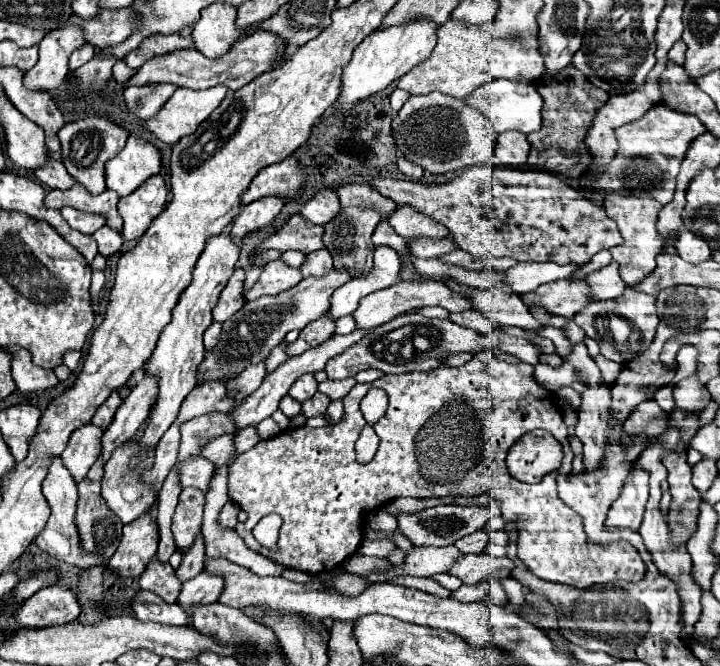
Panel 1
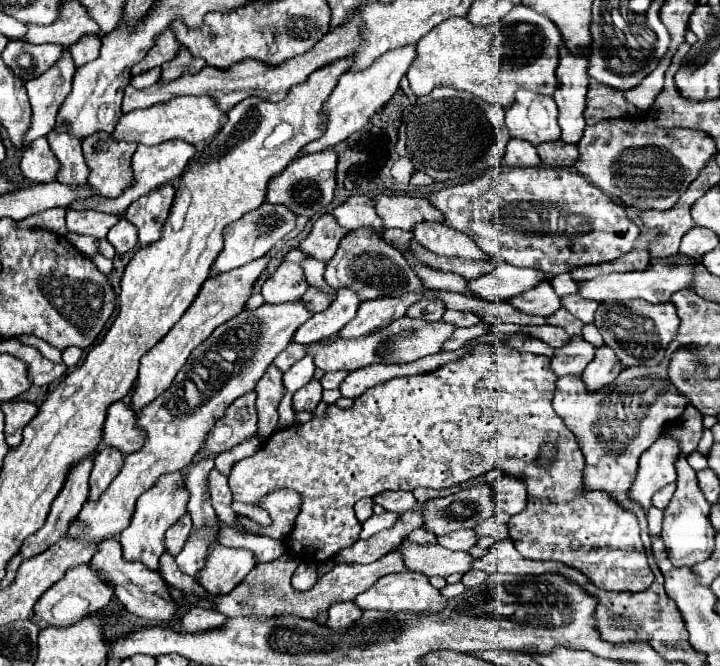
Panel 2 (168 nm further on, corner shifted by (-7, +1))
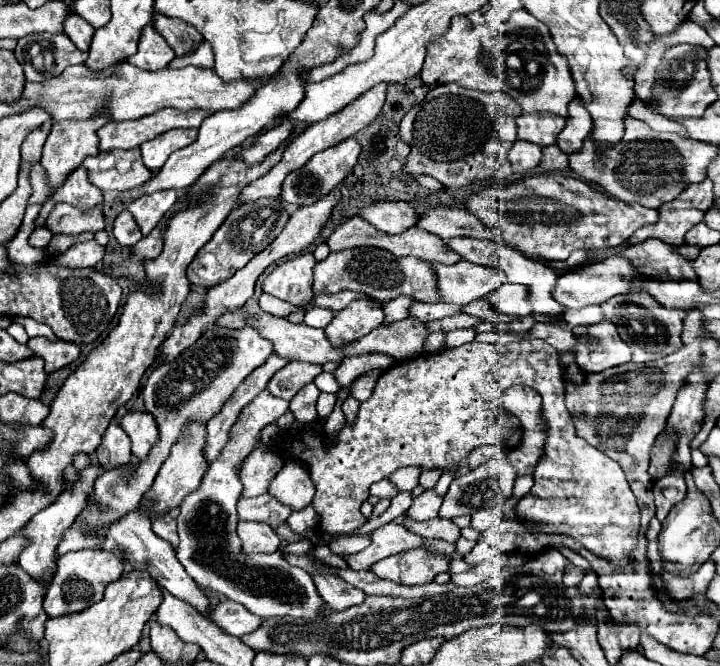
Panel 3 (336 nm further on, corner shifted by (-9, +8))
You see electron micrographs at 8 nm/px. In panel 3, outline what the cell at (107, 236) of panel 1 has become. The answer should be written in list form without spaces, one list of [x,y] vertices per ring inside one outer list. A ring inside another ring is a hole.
[[[124,209],[116,219],[114,219],[114,237],[120,245],[126,245],[126,247],[132,247],[134,243],[138,243],[142,239],[142,233],[140,233],[140,227],[136,225],[134,217]]]

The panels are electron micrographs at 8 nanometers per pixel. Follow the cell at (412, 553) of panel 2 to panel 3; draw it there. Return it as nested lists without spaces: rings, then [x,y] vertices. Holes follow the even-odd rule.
[[[394,523],[378,527],[368,537],[370,537],[370,545],[364,551],[344,557],[348,567],[354,569],[354,571],[370,569],[370,565],[374,565],[376,561],[380,561],[384,557],[390,557],[390,555],[402,553],[402,551],[412,549],[412,547],[420,547],[420,545],[430,547],[434,553],[446,553],[446,555],[452,555],[454,559],[460,557],[452,543],[446,543],[446,541],[440,541],[440,539],[436,539],[436,541],[422,539],[422,537],[410,533],[406,527],[394,525]]]

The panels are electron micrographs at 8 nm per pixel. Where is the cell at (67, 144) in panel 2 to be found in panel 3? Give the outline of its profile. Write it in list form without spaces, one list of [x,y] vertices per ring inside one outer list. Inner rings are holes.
[[[78,167],[74,173],[70,173],[64,185],[52,195],[52,199],[58,203],[76,205],[78,209],[84,209],[84,211],[100,207],[104,203],[102,191],[88,181],[84,167]]]

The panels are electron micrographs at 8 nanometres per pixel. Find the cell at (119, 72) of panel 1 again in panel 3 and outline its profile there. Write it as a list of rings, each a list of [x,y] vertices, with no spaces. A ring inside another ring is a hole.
[[[204,43],[196,49],[194,55],[188,55],[188,57],[176,57],[170,67],[186,67],[186,65],[196,65],[196,67],[206,67],[206,69],[212,69],[214,67],[214,55],[212,55],[212,47],[210,43]]]

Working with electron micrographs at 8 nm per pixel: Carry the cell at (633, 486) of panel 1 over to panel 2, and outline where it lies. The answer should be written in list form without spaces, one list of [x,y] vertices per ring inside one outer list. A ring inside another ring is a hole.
[[[662,434],[642,456],[638,466],[638,476],[630,486],[630,498],[644,510],[652,506],[652,496],[670,482],[676,482],[674,460],[678,456],[678,442]]]

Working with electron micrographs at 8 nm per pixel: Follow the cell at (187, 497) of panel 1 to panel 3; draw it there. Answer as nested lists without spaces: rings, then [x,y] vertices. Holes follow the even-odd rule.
[[[170,509],[164,515],[158,515],[152,519],[152,529],[158,537],[166,539],[168,543],[172,543],[174,547],[178,545],[178,533],[176,533],[176,517],[178,517],[178,509]]]

